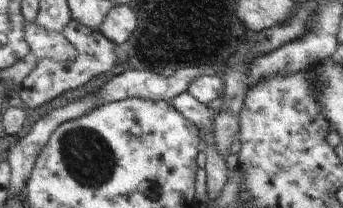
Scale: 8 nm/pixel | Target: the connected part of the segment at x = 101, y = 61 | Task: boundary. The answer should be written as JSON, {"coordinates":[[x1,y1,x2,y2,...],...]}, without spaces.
{"coordinates":[[70,20,60,34,74,46,78,56,76,56,74,62,38,60,34,70,20,82,20,90,18,90,18,96,28,106,28,112,34,112,42,104,48,104,50,100,54,100,56,96,64,94,66,90,74,90,74,88,86,84,88,80,106,74,108,70,116,68,116,64,118,64,118,56,116,56,114,48,120,48,120,46,116,46,116,42,108,40,98,30,90,30,88,26,82,26,78,20]]}

